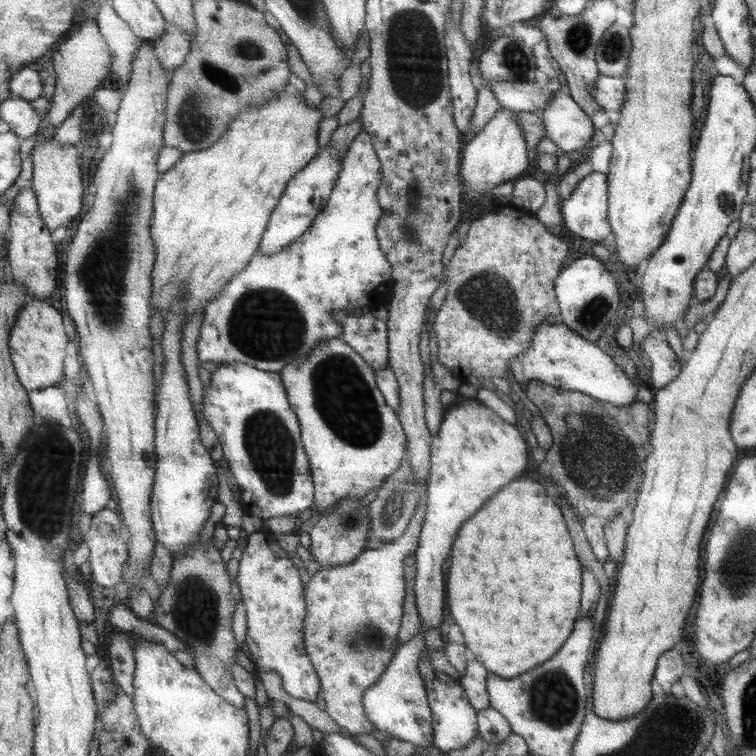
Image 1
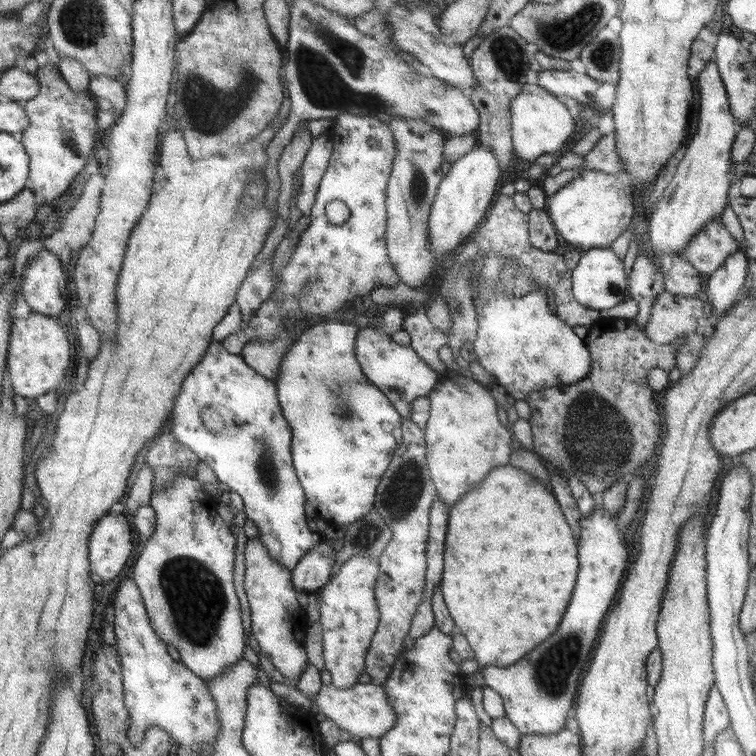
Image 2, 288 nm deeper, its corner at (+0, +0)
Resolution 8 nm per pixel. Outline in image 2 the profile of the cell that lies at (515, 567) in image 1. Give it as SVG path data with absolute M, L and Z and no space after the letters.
M511 464L491 470L451 508L443 592L447 608L469 638L481 668L519 664L559 628L579 574L579 538L573 532L555 492L535 474Z

